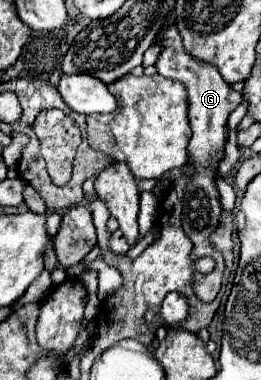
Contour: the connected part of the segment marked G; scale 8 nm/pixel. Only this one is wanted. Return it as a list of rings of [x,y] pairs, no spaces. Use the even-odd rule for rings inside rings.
[[[170,24],[162,32],[160,44],[162,44],[162,52],[154,64],[158,74],[162,74],[164,78],[180,80],[182,84],[186,84],[186,90],[188,90],[188,104],[190,104],[188,118],[190,118],[190,126],[192,126],[192,138],[188,144],[188,152],[190,152],[190,160],[192,160],[190,166],[194,170],[194,174],[192,174],[194,178],[192,178],[192,184],[188,184],[184,190],[182,228],[184,228],[186,236],[194,242],[196,256],[212,256],[216,260],[216,268],[210,274],[194,276],[194,282],[192,282],[192,288],[200,296],[200,300],[212,302],[220,290],[222,274],[224,274],[224,256],[210,244],[210,234],[216,230],[218,218],[220,218],[220,194],[214,186],[214,176],[218,170],[218,162],[224,156],[226,120],[228,120],[230,112],[236,110],[236,106],[242,102],[242,94],[224,82],[224,78],[220,76],[220,72],[214,64],[196,60],[194,56],[188,56],[184,52],[180,32],[174,24]],[[180,56],[182,56],[182,60],[180,60]]]

